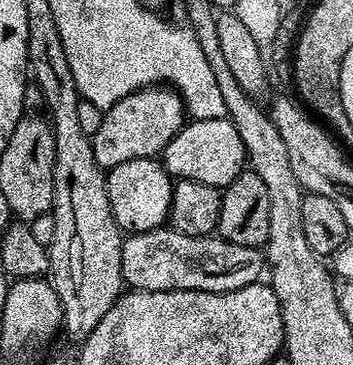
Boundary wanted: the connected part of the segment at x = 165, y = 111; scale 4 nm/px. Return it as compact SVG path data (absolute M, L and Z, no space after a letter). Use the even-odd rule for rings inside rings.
M163 86L143 88L104 111L101 126L91 141L93 158L97 158L100 168L109 170L133 158L158 157L165 145L183 129L184 123L183 98L178 92Z

